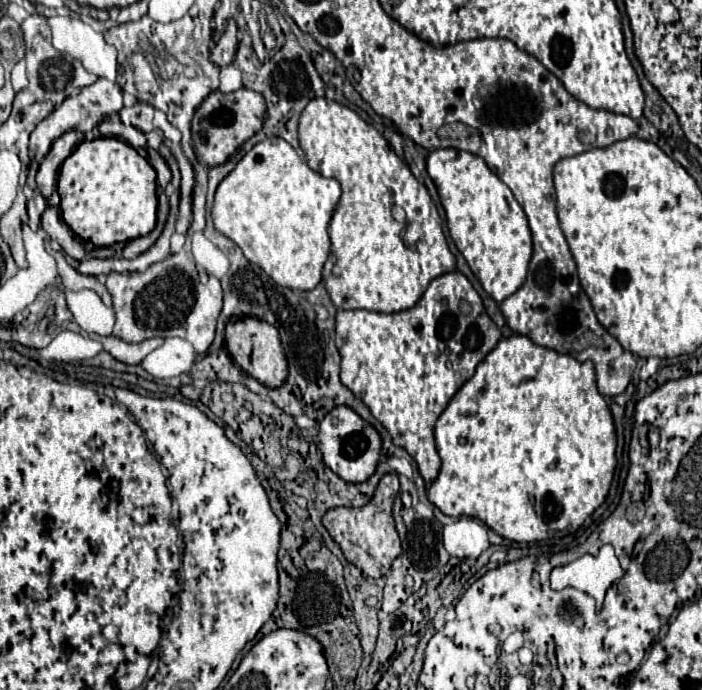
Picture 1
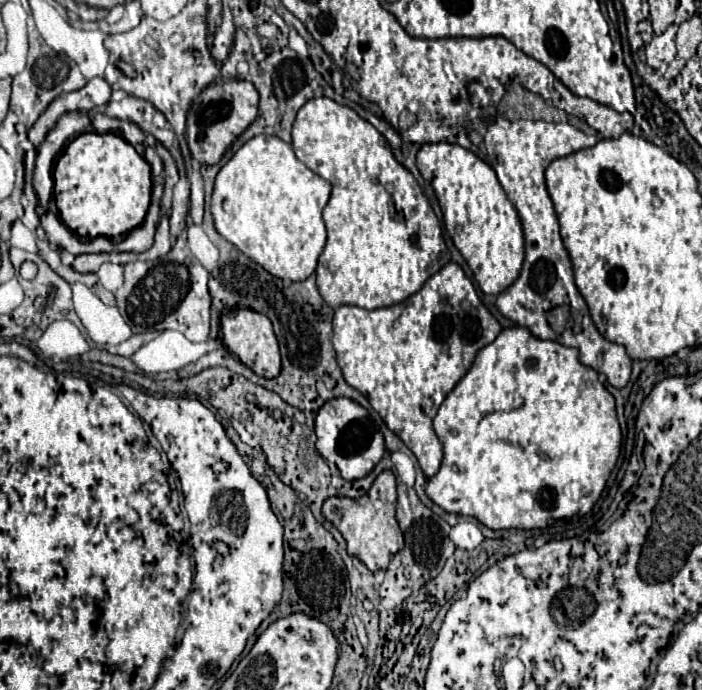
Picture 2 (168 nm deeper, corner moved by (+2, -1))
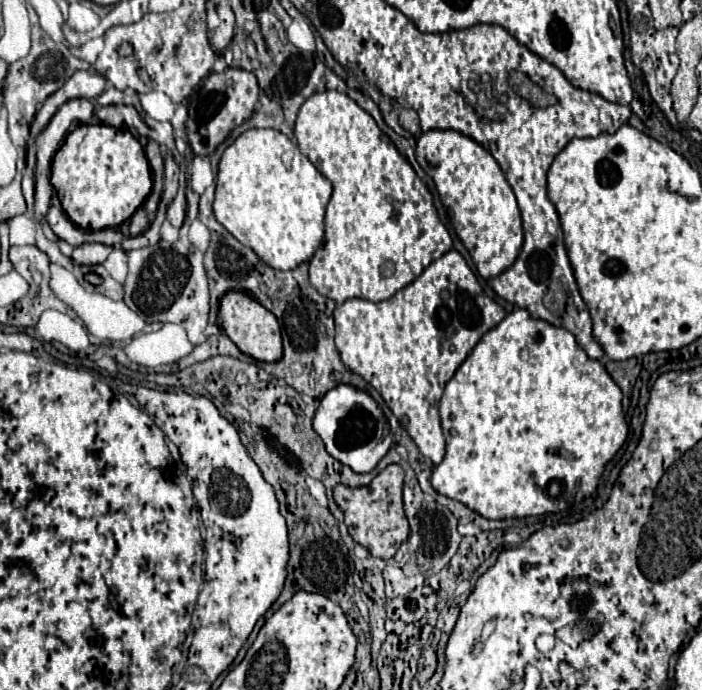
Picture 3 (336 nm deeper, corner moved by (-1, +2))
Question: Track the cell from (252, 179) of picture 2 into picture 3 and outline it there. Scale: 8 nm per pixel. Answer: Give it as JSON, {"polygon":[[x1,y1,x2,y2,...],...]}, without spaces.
{"polygon":[[248,129,226,147,218,163,214,217,242,245,250,247,266,265,288,271,310,261,324,239,324,209,332,195,332,183,300,153,300,149,276,129]]}

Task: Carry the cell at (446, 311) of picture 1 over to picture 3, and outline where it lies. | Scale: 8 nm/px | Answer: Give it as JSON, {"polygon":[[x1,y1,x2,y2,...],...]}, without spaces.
{"polygon":[[450,249,440,259,432,261,410,285,400,289,386,301,374,303,368,299,348,299,334,309,336,321,336,349,346,367,362,375,388,403,392,413,398,417,400,425,418,445,420,453,438,465,444,459,444,435,440,427,438,403,444,385,452,379,456,369,464,363,468,353,480,341,480,337,504,319,506,311,480,287,474,271,468,267,466,259]]}

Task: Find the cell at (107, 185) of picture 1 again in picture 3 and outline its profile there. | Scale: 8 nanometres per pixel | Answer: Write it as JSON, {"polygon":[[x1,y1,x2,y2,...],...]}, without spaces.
{"polygon":[[84,123,68,133,52,161,50,181,72,223,88,231,118,227,132,217,152,189,150,165,142,145,132,133,118,133,104,123]]}

